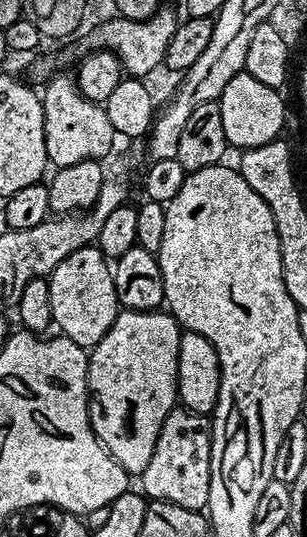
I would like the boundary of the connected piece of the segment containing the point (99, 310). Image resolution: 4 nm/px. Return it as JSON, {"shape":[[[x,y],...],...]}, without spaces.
{"shape":[[[98,246],[82,247],[57,263],[47,279],[53,323],[62,334],[85,349],[95,347],[109,333],[121,310],[115,292],[115,277]]]}

